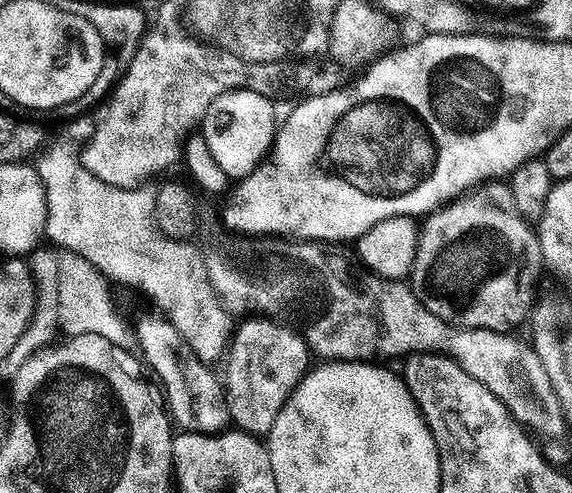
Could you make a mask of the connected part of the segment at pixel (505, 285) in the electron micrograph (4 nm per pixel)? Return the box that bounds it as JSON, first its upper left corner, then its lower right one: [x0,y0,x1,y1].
[410,180,541,332]

